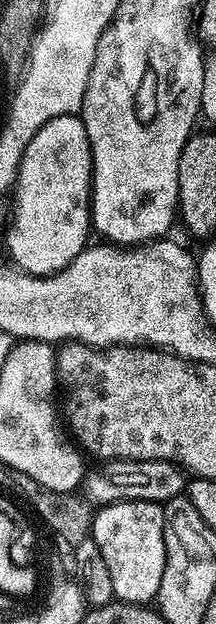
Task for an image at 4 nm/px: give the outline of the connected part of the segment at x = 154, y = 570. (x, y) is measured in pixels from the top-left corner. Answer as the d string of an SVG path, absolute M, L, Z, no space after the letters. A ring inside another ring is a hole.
M151 501L108 503L94 514L91 536L107 561L113 594L122 603L149 605L159 593L165 564L165 509Z

